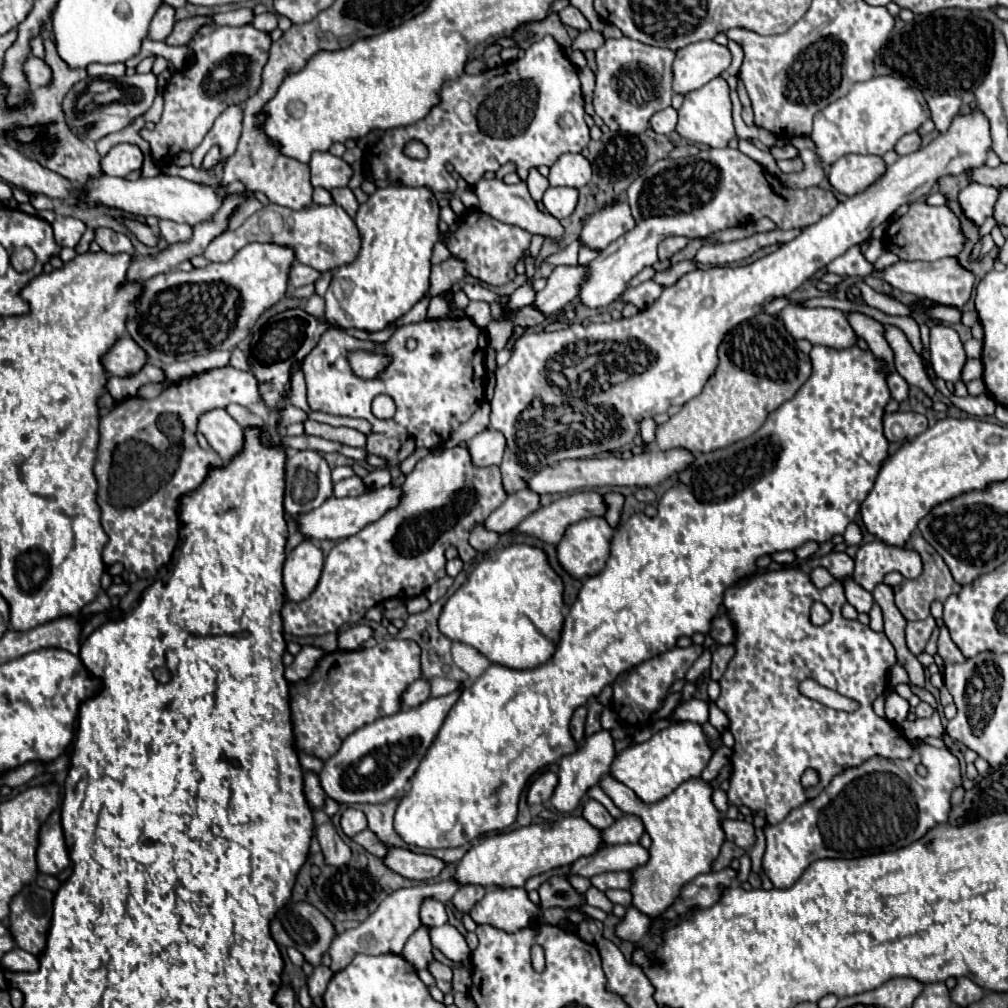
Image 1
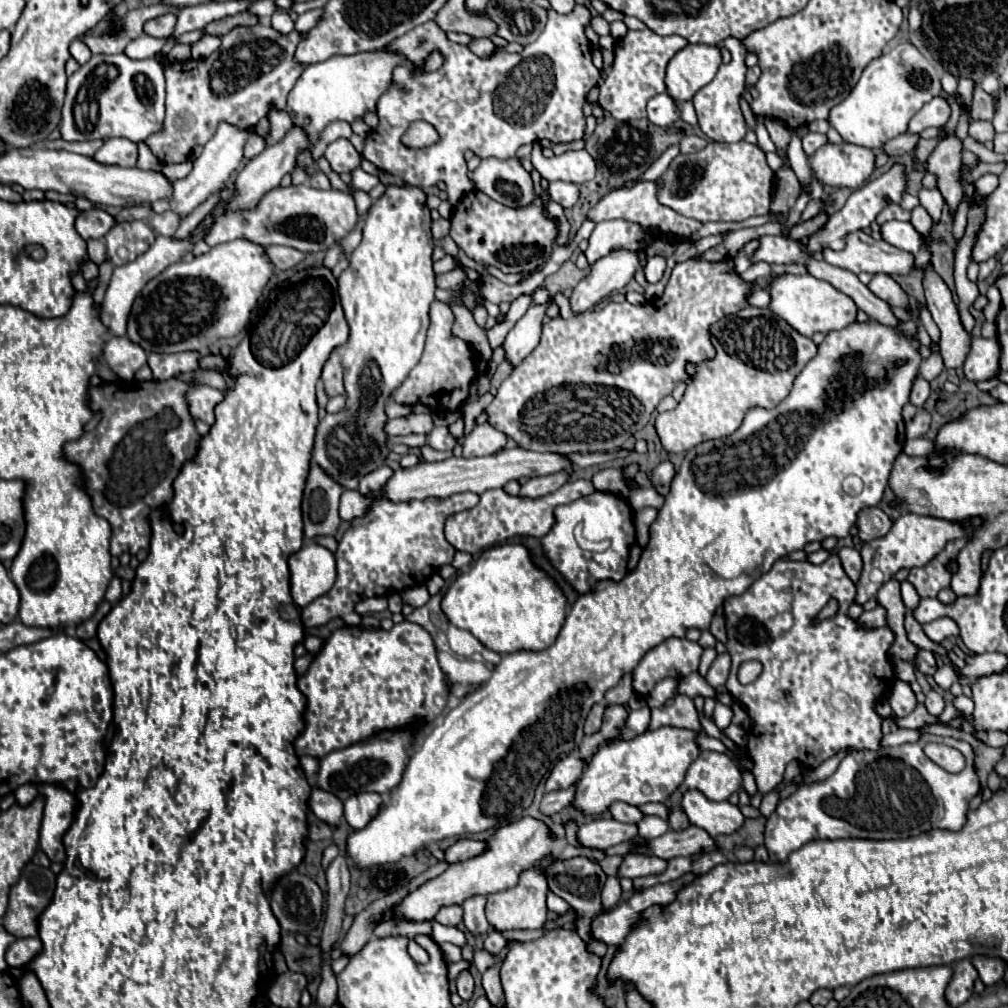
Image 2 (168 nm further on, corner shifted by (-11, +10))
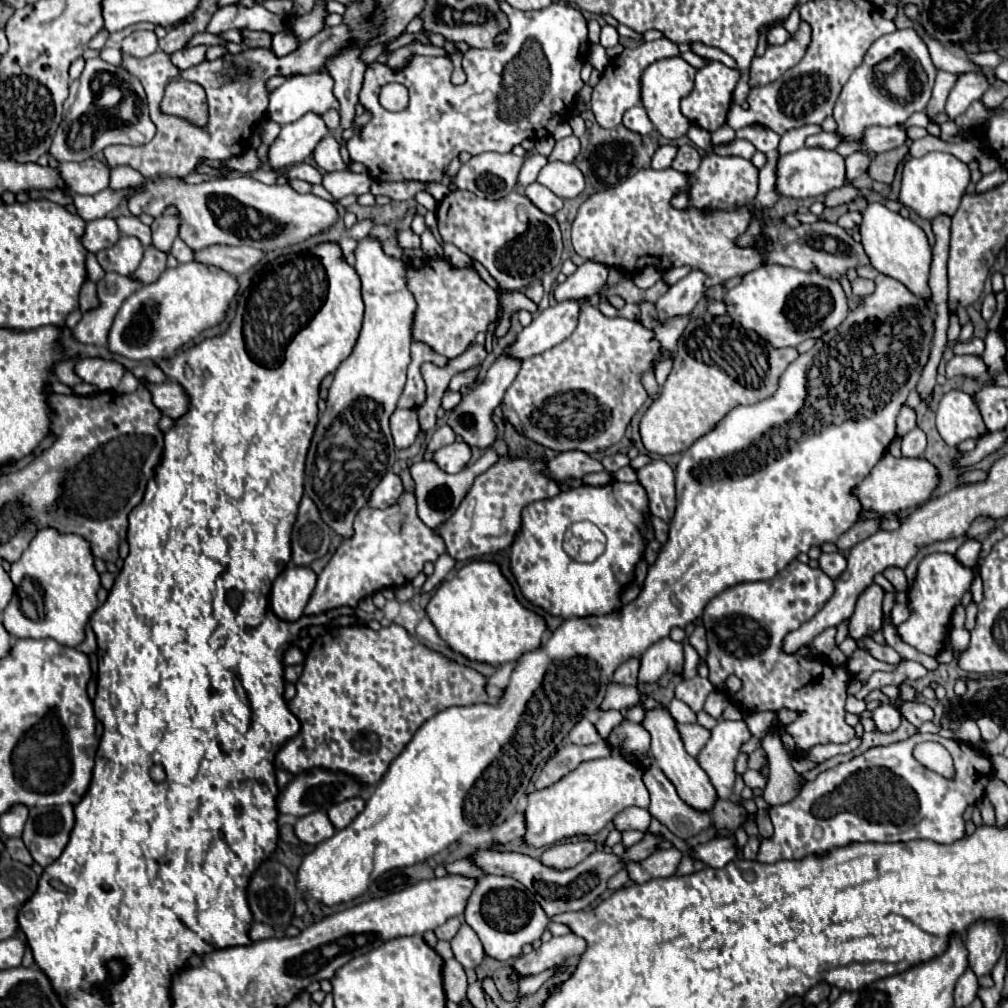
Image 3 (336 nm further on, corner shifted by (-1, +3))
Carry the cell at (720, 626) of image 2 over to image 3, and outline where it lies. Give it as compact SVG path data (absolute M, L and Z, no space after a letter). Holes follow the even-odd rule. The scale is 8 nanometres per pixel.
M697 624L695 626L695 630L693 630L693 634L689 636L689 642L691 642L691 646L699 652L699 656L701 658L705 658L707 656L707 642L705 642L705 628L701 626L701 624Z

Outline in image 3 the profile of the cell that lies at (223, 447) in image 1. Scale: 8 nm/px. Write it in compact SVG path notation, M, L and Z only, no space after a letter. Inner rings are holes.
M169 380L165 384L149 384L149 390L151 390L151 396L153 396L153 404L165 416L171 416L171 418L177 420L183 414L187 414L191 400L177 380Z

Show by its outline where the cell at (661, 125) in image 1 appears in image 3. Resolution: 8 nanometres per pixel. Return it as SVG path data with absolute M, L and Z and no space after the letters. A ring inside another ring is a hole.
M641 104L635 106L635 108L629 108L629 110L625 112L623 124L625 124L627 128L631 128L633 132L639 132L639 134L649 134L649 132L653 130L653 124L651 124L651 120L649 120L649 116L647 116L647 110L645 110Z

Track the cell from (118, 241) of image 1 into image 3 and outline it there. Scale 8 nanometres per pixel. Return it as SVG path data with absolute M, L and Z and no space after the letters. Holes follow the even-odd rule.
M121 234L121 238L111 246L97 254L97 260L105 272L117 274L133 274L143 258L143 244L135 236Z

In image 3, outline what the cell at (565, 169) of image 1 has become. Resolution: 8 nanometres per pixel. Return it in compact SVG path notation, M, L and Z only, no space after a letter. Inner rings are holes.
M547 162L541 168L537 182L547 186L559 198L575 198L585 188L585 178L581 170L575 164L567 162Z

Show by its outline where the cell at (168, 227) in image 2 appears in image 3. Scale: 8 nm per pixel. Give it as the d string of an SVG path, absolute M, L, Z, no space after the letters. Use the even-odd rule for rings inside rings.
M121 216L121 218L117 218L117 226L119 226L119 230L123 234L139 238L143 246L151 244L151 228L147 224L143 224L139 218L135 218L135 216L125 218L125 216Z

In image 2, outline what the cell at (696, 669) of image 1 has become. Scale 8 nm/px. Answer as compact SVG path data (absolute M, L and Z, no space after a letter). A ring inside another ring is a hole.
M691 673L689 677L681 679L679 681L679 693L687 695L687 697L693 697L693 699L695 697L711 697L711 699L715 699L717 697L715 689L709 687L707 681L699 673Z

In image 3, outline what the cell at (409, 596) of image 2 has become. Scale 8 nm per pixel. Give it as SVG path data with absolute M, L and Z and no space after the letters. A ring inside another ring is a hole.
M447 554L439 556L439 560L435 562L435 572L433 572L433 576L427 578L425 586L421 588L421 594L423 594L423 592L429 592L429 590L433 590L437 584L441 584L453 568L455 568L455 560L453 560L451 556L447 556Z

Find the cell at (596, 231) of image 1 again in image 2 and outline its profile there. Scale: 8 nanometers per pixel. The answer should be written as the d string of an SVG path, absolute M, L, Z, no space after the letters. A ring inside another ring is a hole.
M623 219L613 221L601 221L595 225L589 247L585 251L585 257L589 263L599 261L601 257L609 255L613 249L629 249L637 251L645 247L645 237L653 237L649 231L643 231L637 223L629 223Z

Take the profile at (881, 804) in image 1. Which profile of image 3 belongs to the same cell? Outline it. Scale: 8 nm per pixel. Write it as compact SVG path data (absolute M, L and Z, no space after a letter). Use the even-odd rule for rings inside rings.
M915 734L905 742L871 748L849 762L821 772L813 782L803 786L793 802L773 806L769 816L775 830L771 838L761 838L757 860L799 860L807 854L825 854L851 842L907 842L929 838L939 844L951 844L965 836L963 812L967 804L983 796L989 778L991 762L983 752L937 734ZM925 740L939 742L949 750L955 762L953 780L923 768L913 758L913 746Z

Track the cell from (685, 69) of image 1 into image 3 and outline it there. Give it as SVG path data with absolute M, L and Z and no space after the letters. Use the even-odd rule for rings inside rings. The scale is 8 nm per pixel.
M681 56L657 60L655 64L651 64L651 68L647 68L647 72L643 72L643 100L641 100L641 104L647 108L647 114L649 114L649 120L653 122L653 126L665 138L677 140L691 126L691 122L681 114L679 104L685 96L691 94L691 90L695 86L695 74L697 74L697 70L691 64L687 64Z

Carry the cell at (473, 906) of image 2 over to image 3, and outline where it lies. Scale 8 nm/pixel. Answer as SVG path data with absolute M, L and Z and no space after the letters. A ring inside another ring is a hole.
M465 920L461 922L461 928L459 928L457 936L451 940L451 948L453 948L455 958L467 970L475 968L485 958L485 950L481 946L479 936L475 934L475 930Z

